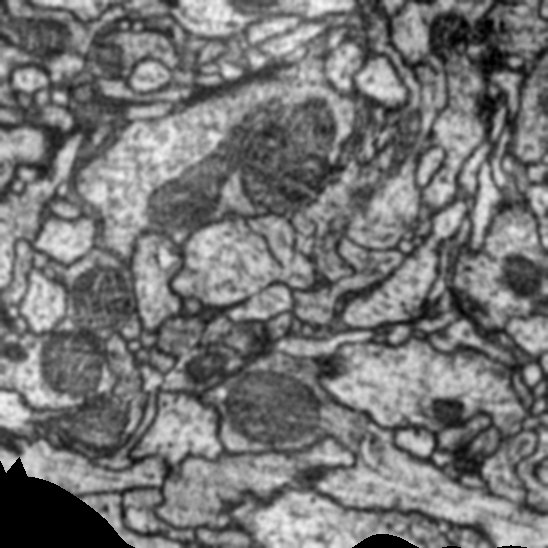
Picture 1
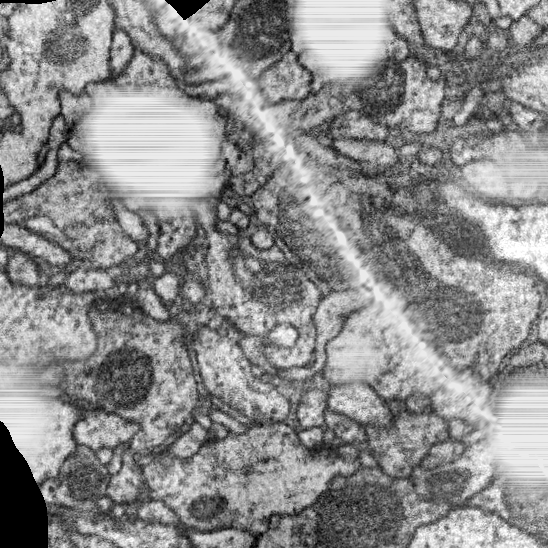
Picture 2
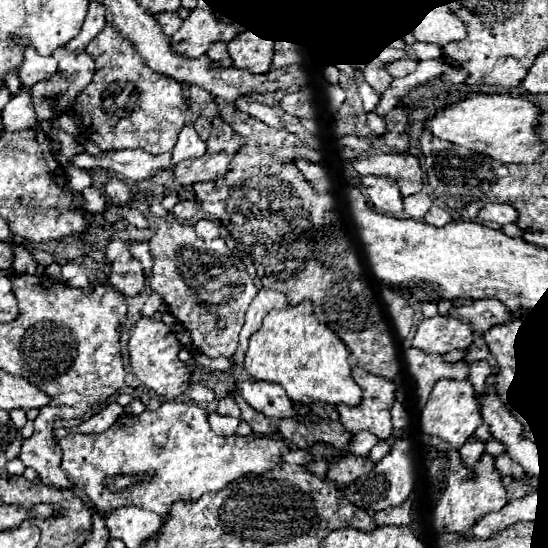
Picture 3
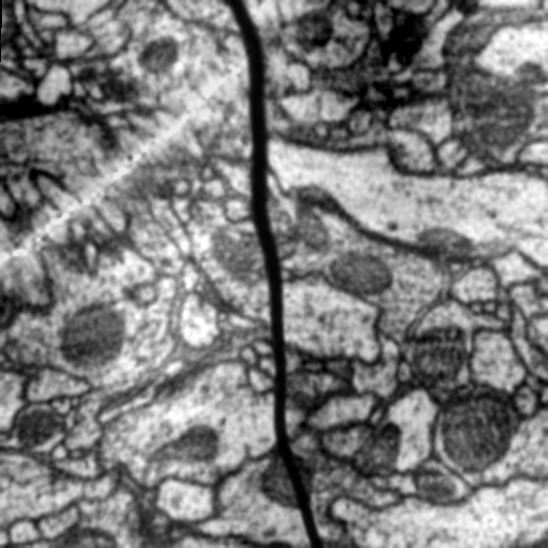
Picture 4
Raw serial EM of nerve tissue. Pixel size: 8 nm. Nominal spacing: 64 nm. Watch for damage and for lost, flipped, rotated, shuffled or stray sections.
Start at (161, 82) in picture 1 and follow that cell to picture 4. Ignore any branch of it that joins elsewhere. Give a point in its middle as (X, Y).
(412, 153)

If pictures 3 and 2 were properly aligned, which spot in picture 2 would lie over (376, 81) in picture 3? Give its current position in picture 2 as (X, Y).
(472, 63)

